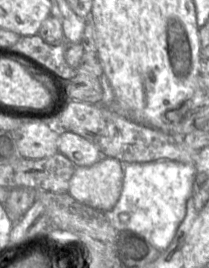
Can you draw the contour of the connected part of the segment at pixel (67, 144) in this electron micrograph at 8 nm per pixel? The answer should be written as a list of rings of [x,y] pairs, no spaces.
[[[64,131],[59,135],[58,152],[66,156],[76,167],[92,166],[103,157],[93,143],[70,131]]]

